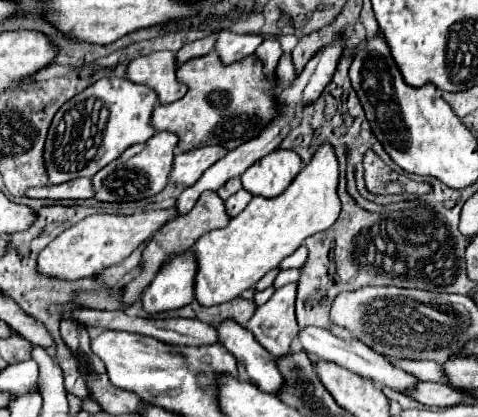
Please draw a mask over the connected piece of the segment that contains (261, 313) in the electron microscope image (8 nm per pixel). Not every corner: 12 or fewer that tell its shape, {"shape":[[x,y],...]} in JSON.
{"shape":[[297,283],[257,307],[247,329],[273,357],[291,351]]}

